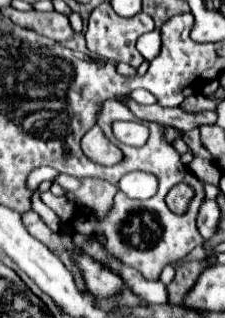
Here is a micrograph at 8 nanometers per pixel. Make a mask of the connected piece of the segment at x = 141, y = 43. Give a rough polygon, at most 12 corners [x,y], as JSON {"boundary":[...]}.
{"boundary":[[149,31],[137,41],[137,49],[147,61],[161,51],[159,31]]}

